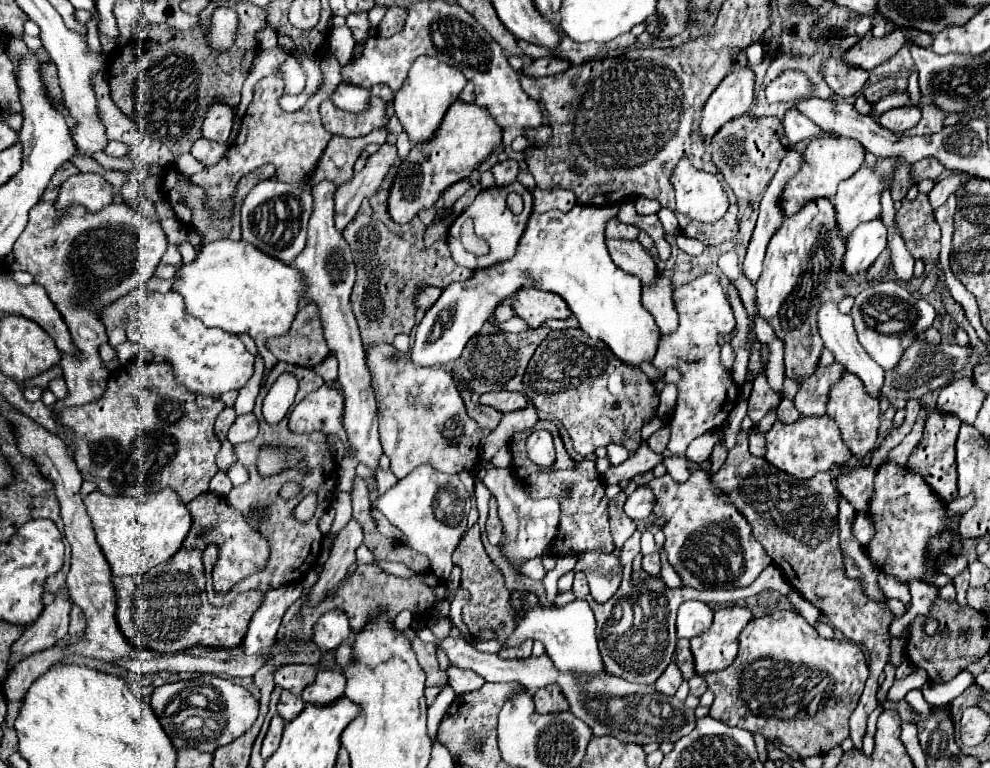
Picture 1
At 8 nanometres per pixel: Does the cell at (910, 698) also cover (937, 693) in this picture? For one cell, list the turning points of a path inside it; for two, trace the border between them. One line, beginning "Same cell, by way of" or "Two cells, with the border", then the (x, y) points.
Two cells, with the border (922, 689), (924, 700), (926, 700), (926, 702), (928, 702), (928, 704), (930, 704), (930, 706), (932, 707)

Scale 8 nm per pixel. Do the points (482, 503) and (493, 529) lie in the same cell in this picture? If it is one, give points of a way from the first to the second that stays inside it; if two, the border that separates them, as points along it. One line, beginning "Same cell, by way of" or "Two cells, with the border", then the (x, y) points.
Two cells, with the border (485, 533), (486, 520), (488, 520), (488, 514), (490, 510), (489, 503), (490, 498), (492, 497)

